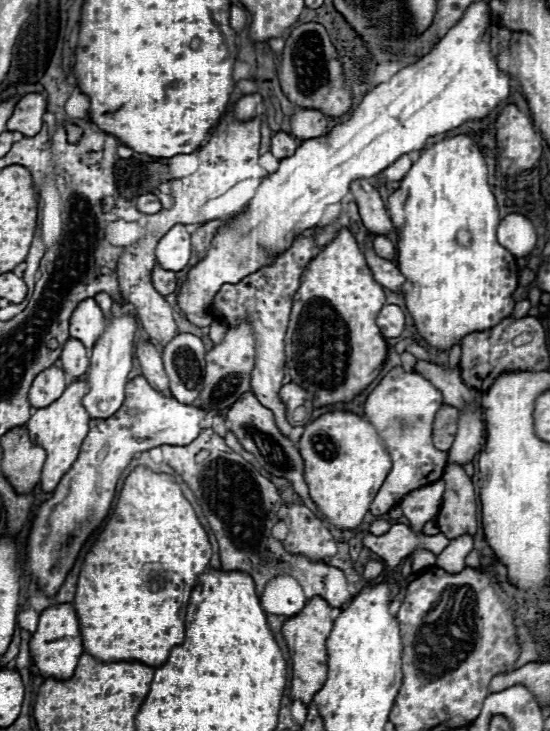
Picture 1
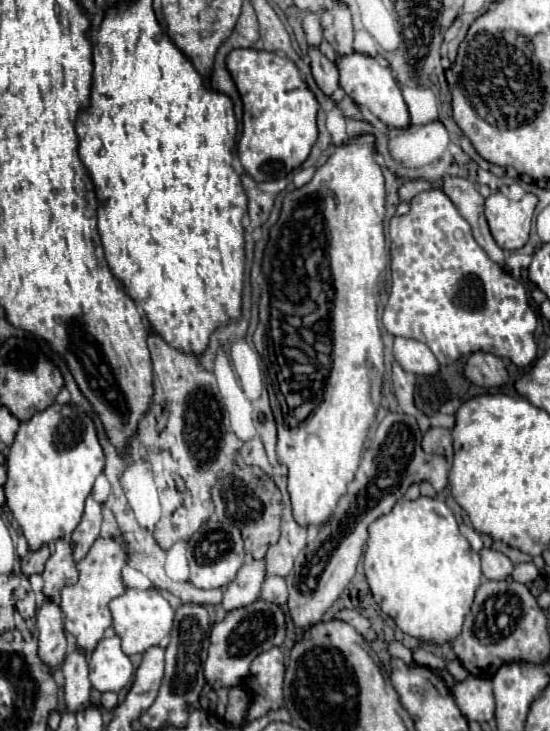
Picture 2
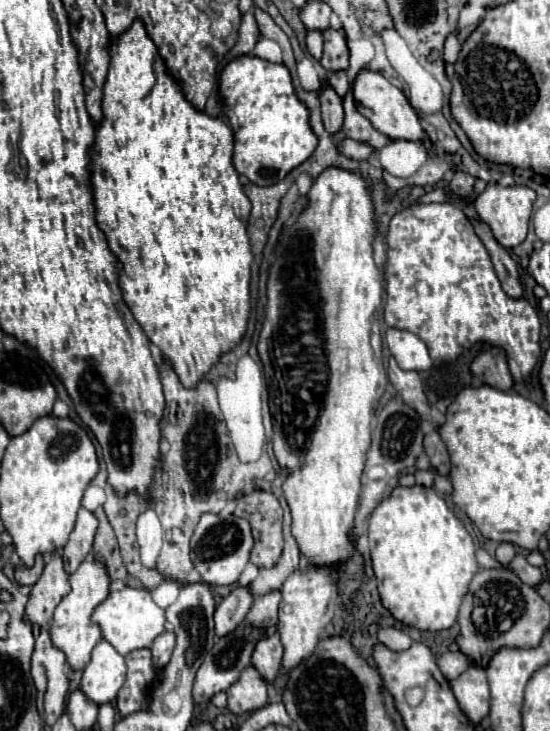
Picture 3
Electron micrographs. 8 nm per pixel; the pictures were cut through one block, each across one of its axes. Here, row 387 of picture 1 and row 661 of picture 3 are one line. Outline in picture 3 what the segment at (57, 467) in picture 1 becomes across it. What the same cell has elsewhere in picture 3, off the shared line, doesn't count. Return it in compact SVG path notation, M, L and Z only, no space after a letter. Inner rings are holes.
M86 558L78 566L78 570L70 576L70 586L72 590L60 600L60 604L54 610L50 634L52 634L54 646L58 646L66 654L68 664L74 670L82 670L90 662L90 654L94 646L102 640L102 630L98 624L92 622L92 614L96 606L110 596L110 574L108 574L106 562L96 558Z

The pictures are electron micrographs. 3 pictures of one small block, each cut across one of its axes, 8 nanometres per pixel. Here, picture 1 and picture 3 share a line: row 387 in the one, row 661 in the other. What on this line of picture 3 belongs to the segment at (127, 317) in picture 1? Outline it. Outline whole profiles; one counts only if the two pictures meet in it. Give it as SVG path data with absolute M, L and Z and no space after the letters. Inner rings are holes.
M100 640L92 650L90 662L84 668L80 690L84 690L84 694L92 702L104 704L116 700L124 680L126 680L124 656L120 656L110 642Z

